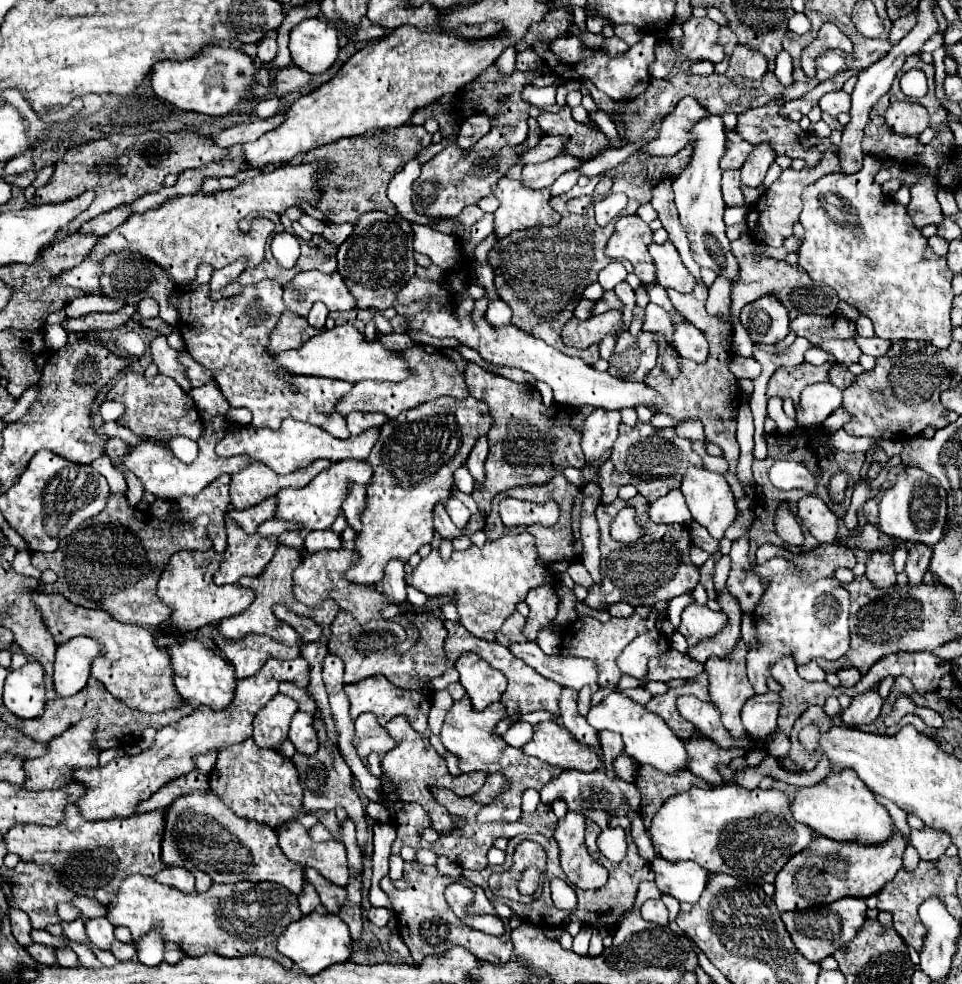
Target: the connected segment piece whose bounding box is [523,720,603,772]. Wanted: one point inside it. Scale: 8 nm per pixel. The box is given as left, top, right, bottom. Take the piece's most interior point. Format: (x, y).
(551, 743)

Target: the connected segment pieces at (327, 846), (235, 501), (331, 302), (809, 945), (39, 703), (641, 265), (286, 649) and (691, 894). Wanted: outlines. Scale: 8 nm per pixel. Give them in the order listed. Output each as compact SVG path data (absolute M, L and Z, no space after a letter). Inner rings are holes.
M297 820L285 826L285 830L277 830L277 838L283 854L291 862L317 870L323 878L327 878L337 886L347 886L349 870L347 870L345 846L341 842L329 840L315 844L309 838L307 830Z
M315 460L313 466L305 466L305 470L295 470L287 476L277 476L269 466L261 462L251 462L247 468L231 476L231 504L237 510L245 510L263 502L263 498L275 496L283 488L303 488L317 474L329 468L329 460Z
M299 272L287 286L283 286L283 300L287 310L299 316L307 316L315 302L323 302L331 312L355 308L353 296L349 294L349 288L345 288L339 272Z
M841 898L829 906L787 912L783 918L785 918L785 926L787 926L795 946L799 948L799 952L811 962L821 962L823 958L831 956L837 948L841 948L845 942L849 942L857 934L857 930L865 922L865 910L867 910L865 900Z
M37 660L9 672L5 680L3 702L19 718L37 718L45 710L45 670Z
M623 216L617 220L613 236L607 242L607 256L625 258L633 264L637 278L643 284L655 282L655 264L647 246L653 242L651 228L637 216Z
M213 624L209 628L211 628L211 638L215 640L215 644L223 650L227 660L235 666L237 680L249 678L251 674L259 672L267 658L291 660L301 654L301 650L297 650L297 646L285 646L269 636L247 634L245 638L233 642L231 638L221 638L221 634L217 634L217 624Z
M655 858L653 870L655 870L655 884L661 890L661 894L669 894L677 898L679 902L689 902L689 904L698 902L709 880L709 870L701 866L697 868L697 864L691 860L689 862L667 862L663 858ZM697 870L705 870L705 880L701 878L703 874L697 874Z

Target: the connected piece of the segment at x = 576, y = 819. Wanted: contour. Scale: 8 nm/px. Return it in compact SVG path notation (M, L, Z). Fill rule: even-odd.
M569 810L567 816L559 820L553 838L557 840L557 844L559 844L559 848L561 848L561 868L563 868L563 872L567 874L569 882L571 882L573 886L581 888L581 890L597 890L597 888L605 886L605 882L607 882L607 870L605 870L605 866L597 864L597 862L589 856L589 852L587 852L587 848L585 848L585 842L583 842L583 832L585 832L585 818L583 818L581 814Z

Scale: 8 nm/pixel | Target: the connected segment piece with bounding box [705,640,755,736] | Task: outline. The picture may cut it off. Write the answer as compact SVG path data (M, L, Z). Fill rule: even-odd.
M737 642L737 646L725 656L725 658L709 658L709 662L705 662L705 672L709 674L709 694L713 704L719 708L721 712L721 722L723 726L729 730L731 736L741 736L745 732L741 720L739 720L739 712L743 708L743 704L755 694L753 686L749 686L747 674L745 674L745 654L749 652L749 648L745 648L745 642Z

